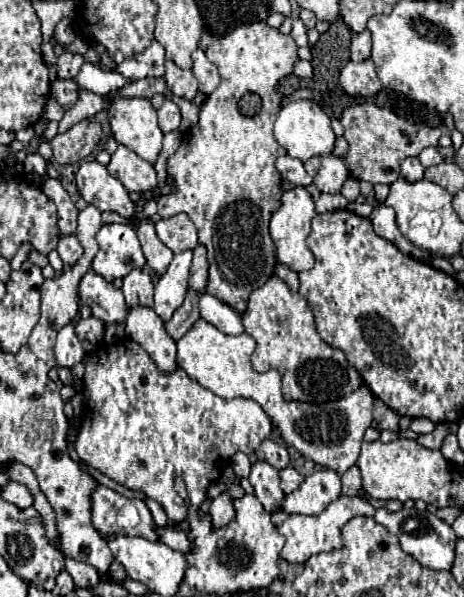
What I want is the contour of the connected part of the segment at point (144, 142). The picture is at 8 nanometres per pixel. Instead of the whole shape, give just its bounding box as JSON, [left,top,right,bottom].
[109,95,163,165]

